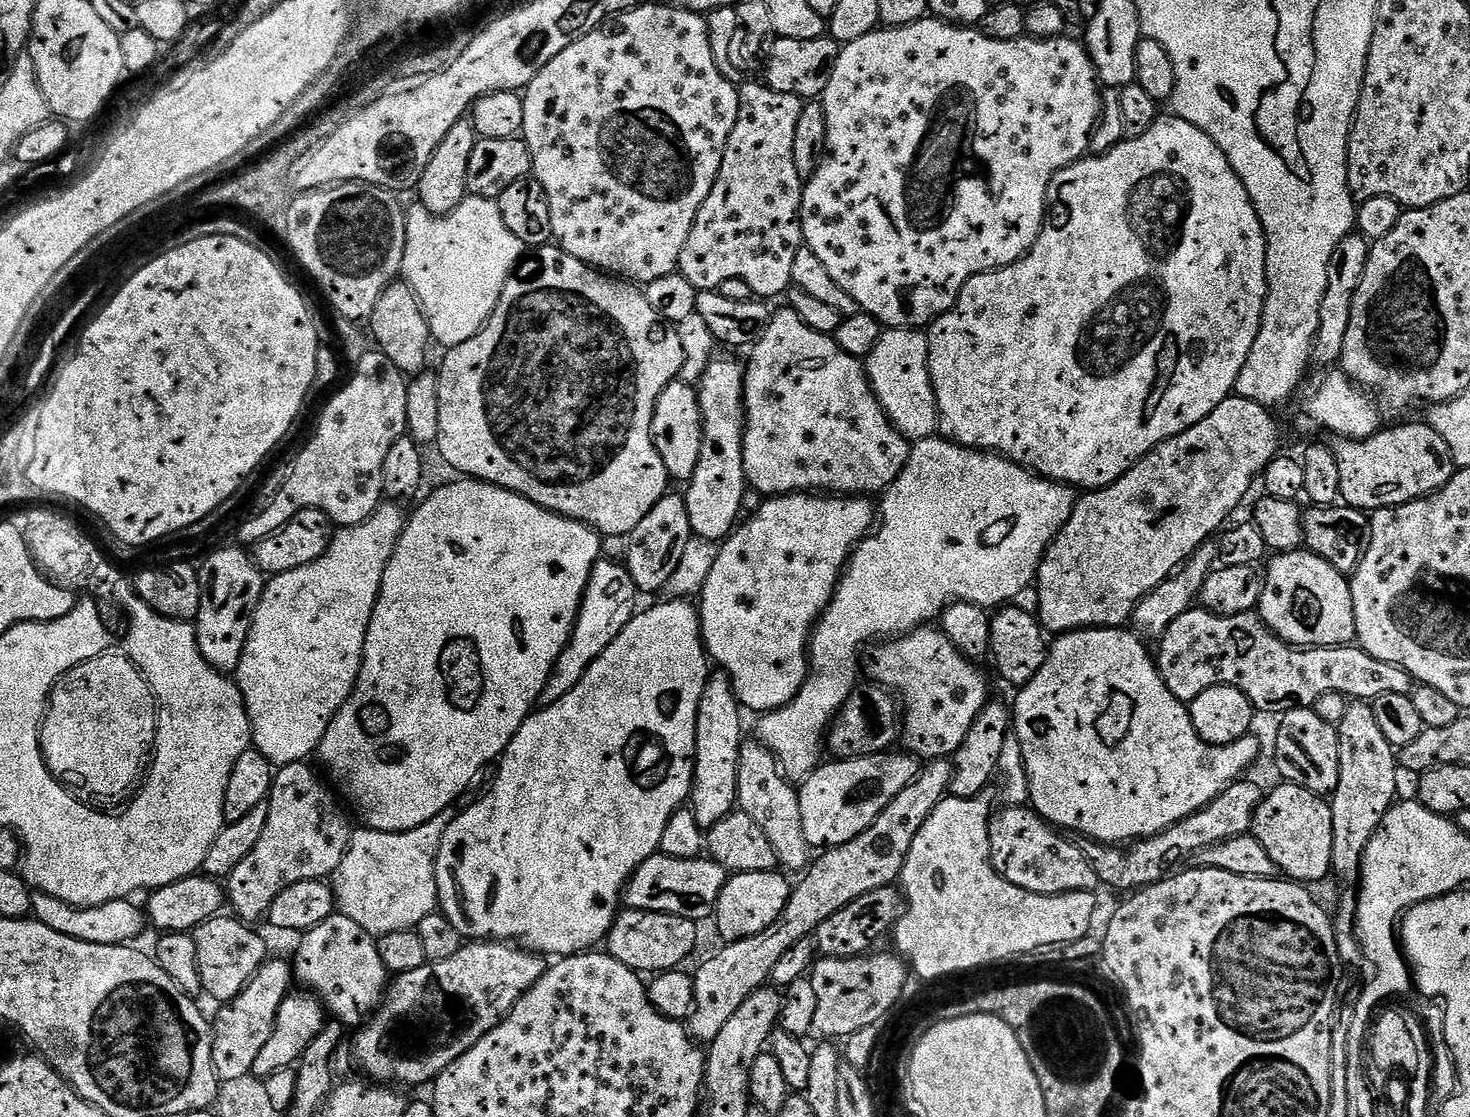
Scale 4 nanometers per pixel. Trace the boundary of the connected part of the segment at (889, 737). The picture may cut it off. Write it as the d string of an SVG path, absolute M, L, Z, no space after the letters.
M868 682L868 685L863 688L864 685L852 693L827 733L827 747L836 751L834 756L837 760L862 758L863 756L873 756L879 752L886 752L895 745L892 744L895 740L901 739L902 708L901 705L900 708L896 705L896 700L892 697L895 695L887 687L877 686L872 682Z

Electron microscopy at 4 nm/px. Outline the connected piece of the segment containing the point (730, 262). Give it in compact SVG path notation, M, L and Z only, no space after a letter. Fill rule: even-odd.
M763 82L741 83L738 91L738 122L734 122L734 130L730 130L718 178L698 210L686 246L682 246L678 272L697 292L719 290L722 282L741 280L757 297L783 297L792 284L794 254L798 254L802 246L799 218L805 181L800 179L794 167L794 129L798 126L798 114L802 114L805 101L794 94L778 94L778 90Z

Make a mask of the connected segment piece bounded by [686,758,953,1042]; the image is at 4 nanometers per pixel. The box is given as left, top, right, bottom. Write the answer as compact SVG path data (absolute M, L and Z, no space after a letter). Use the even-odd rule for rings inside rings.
M941 758L925 763L917 771L914 782L910 782L910 786L906 786L906 790L902 790L902 794L898 794L898 798L894 798L894 802L890 802L884 813L862 834L858 834L858 838L837 848L829 848L823 854L817 855L820 856L817 860L815 857L811 861L810 867L799 877L800 885L797 883L793 887L786 910L780 915L780 920L774 922L774 926L770 926L770 930L762 934L754 934L754 938L742 938L733 944L725 943L724 949L716 958L697 967L697 972L694 972L694 1010L686 1021L688 1031L697 1041L710 1042L718 1038L718 1034L722 1034L722 1026L726 1026L726 1022L734 1018L738 1006L742 1006L742 1002L746 1002L750 994L754 994L771 981L775 964L782 959L782 954L786 954L786 950L790 950L790 946L809 939L819 924L826 922L826 918L838 914L838 910L850 906L854 898L862 898L862 894L870 894L870 890L882 890L895 885L901 879L906 854L910 854L910 846L914 846L914 838L918 830L922 830L926 818L930 818L933 810L942 803L945 796L949 795L952 773L951 759Z

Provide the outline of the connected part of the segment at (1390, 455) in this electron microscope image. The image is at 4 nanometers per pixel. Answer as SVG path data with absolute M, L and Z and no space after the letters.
M1427 422L1420 424L1400 424L1397 428L1385 427L1365 440L1335 441L1336 445L1330 448L1338 462L1338 474L1340 475L1340 500L1347 507L1361 510L1375 510L1378 508L1396 508L1411 500L1420 500L1423 496L1429 496L1436 492L1446 482L1450 482L1454 465L1448 444L1438 435Z

